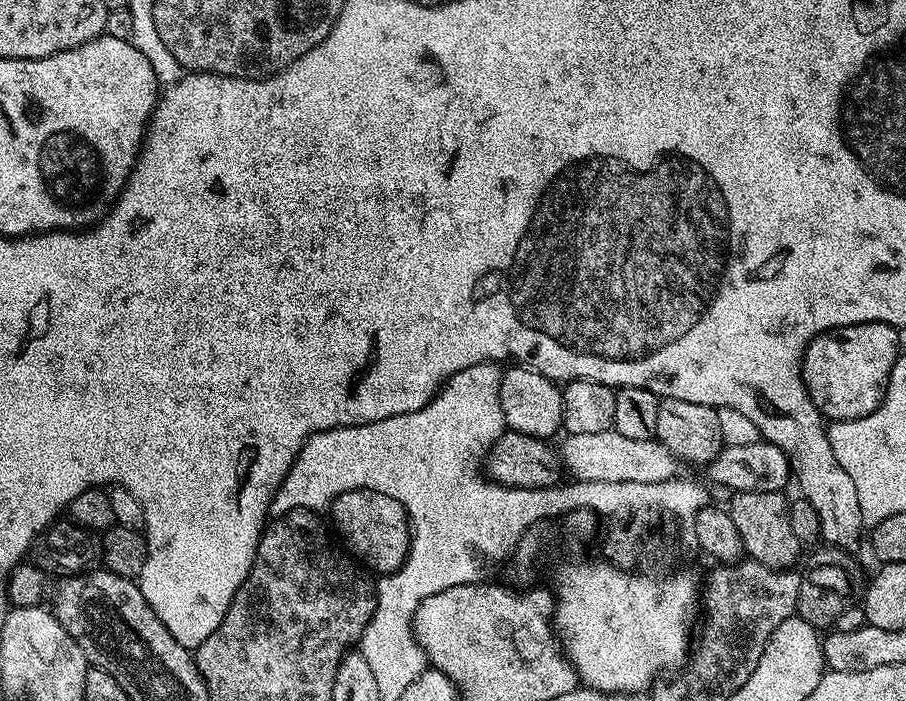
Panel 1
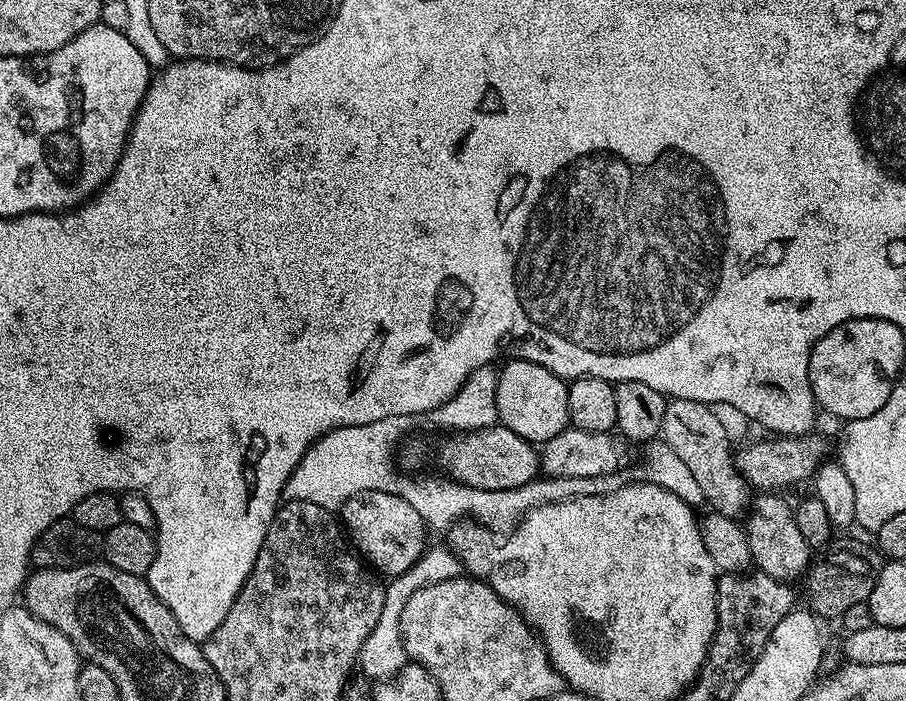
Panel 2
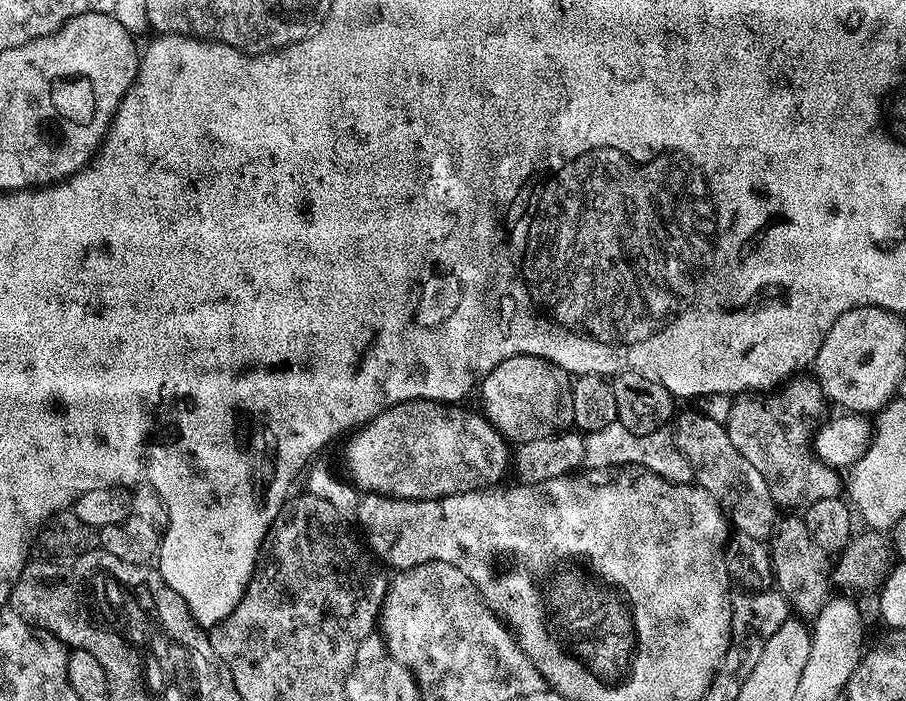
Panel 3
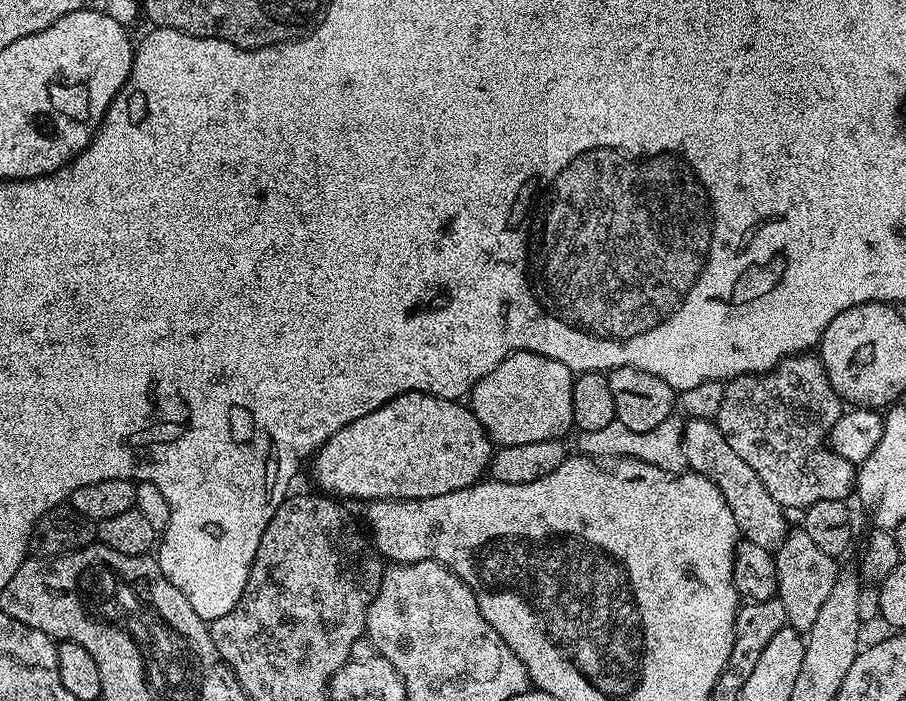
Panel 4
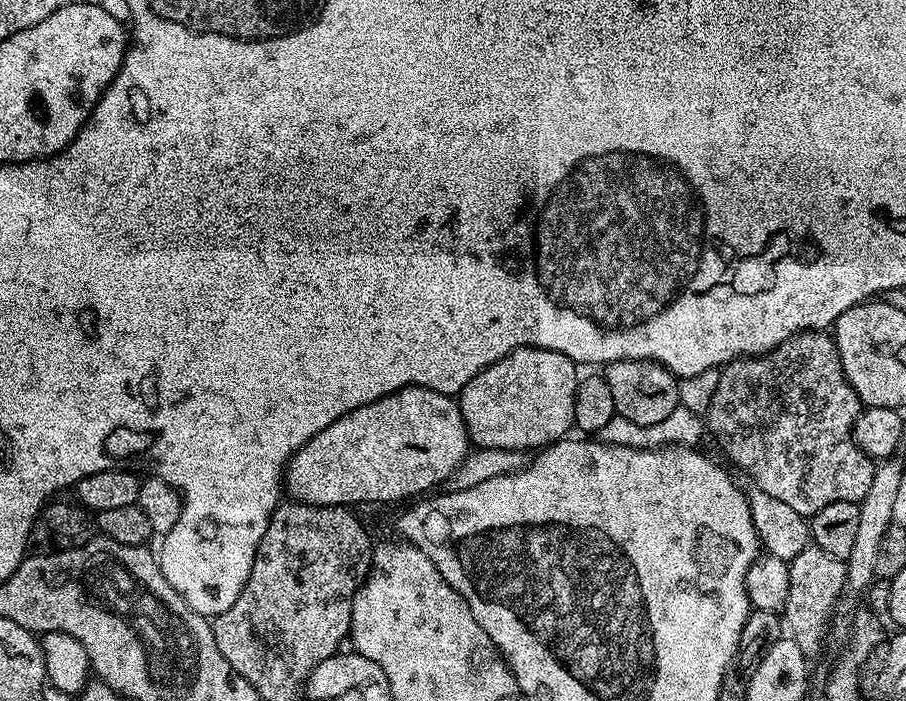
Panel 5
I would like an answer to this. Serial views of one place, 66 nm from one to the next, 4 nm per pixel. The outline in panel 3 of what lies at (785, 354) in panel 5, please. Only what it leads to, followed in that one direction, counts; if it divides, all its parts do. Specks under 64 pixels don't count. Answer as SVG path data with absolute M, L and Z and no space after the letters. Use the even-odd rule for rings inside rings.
M815 378L800 379L789 379L778 394L765 399L769 399L765 404L751 404L748 398L733 399L726 421L734 450L764 475L772 499L777 505L784 507L785 504L788 510L800 510L819 500L835 500L842 492L841 473L821 460L810 458L814 433L822 423L825 394Z

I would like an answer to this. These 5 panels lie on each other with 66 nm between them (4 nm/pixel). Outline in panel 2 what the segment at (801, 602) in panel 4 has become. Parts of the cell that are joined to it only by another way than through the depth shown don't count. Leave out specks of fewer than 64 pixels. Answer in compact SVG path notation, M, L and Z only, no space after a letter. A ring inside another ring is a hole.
M760 494L751 501L747 509L746 531L752 563L759 571L770 574L785 582L795 581L795 576L803 577L810 567L810 549L806 538L798 530L793 505L787 504L780 494Z

